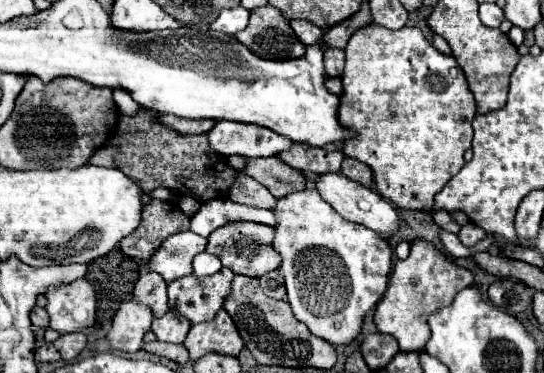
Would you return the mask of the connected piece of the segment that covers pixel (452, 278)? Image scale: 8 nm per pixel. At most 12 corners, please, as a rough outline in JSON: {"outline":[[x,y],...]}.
{"outline":[[430,242],[396,262],[374,324],[424,350],[426,318],[472,284]]}

